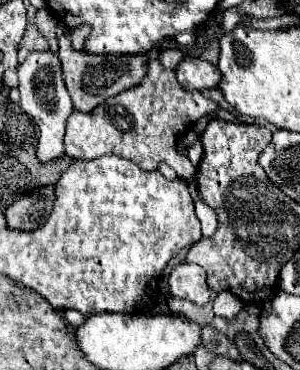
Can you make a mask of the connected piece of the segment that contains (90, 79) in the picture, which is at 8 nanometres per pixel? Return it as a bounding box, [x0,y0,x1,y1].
[55,23,149,113]

